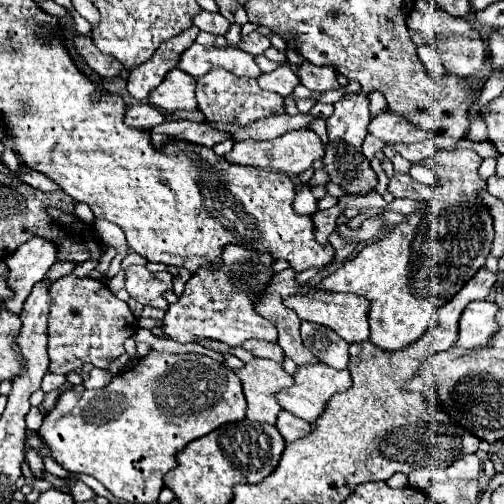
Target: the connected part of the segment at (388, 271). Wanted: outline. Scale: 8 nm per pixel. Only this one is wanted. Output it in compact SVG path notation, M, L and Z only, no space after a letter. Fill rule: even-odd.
M457 150L455 166L443 166L439 170L441 186L437 188L419 186L409 174L391 176L389 192L395 198L427 200L429 208L407 216L407 222L393 226L385 238L365 244L353 260L347 260L331 276L319 282L321 290L353 292L371 302L369 342L373 342L377 348L397 352L419 340L423 332L437 322L437 310L449 302L485 264L495 232L487 208L477 198L477 190L485 186L477 174L479 164L481 158L475 152ZM449 258L463 260L455 282L441 274L439 268L439 260L441 266L445 266Z

